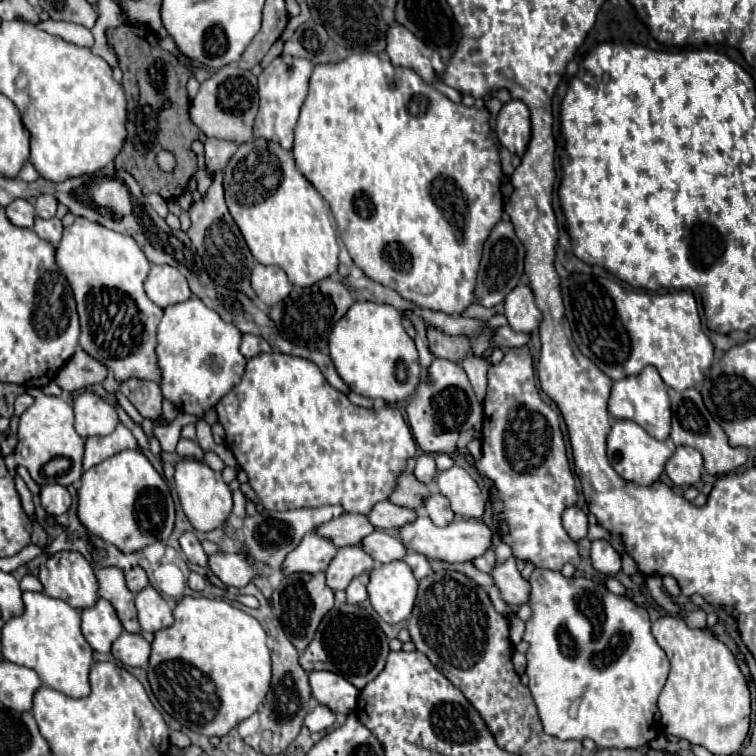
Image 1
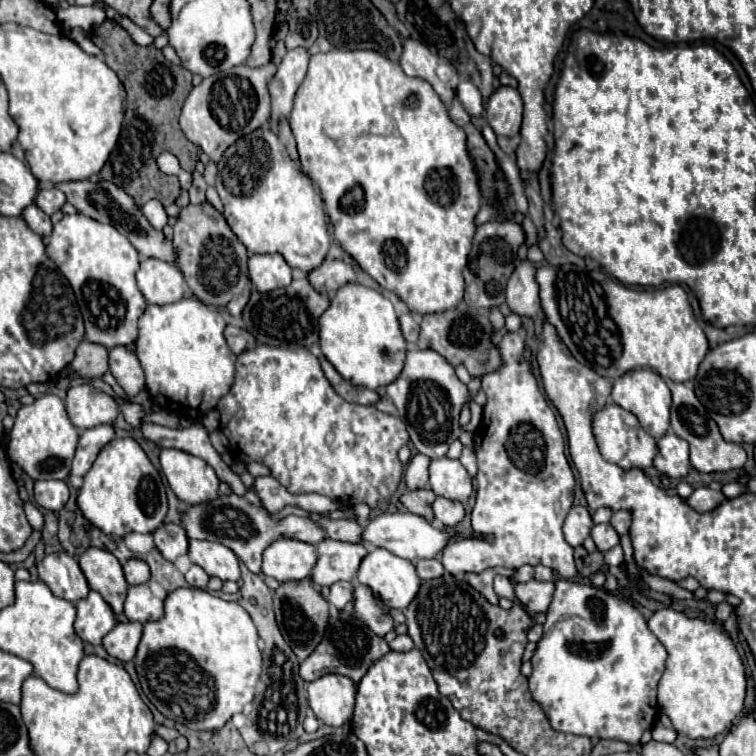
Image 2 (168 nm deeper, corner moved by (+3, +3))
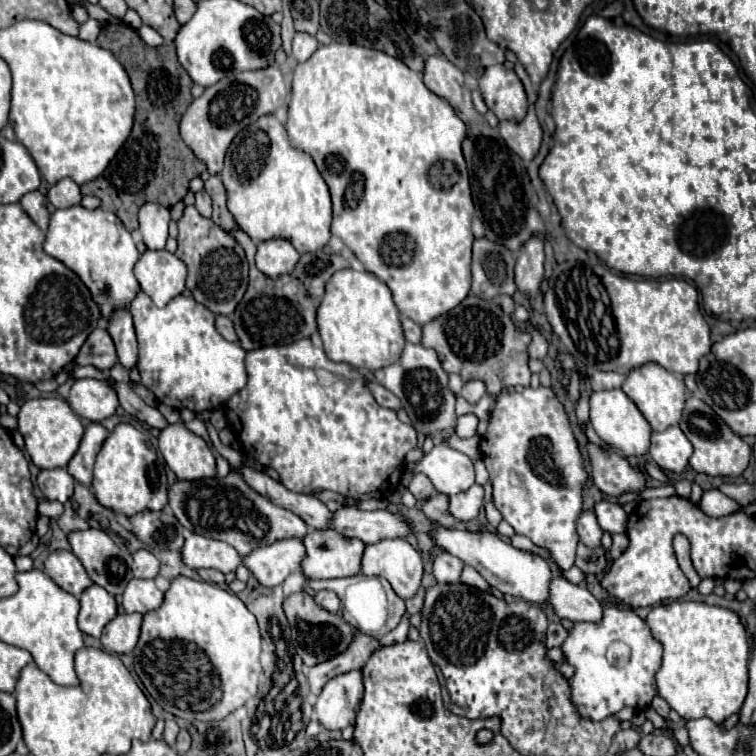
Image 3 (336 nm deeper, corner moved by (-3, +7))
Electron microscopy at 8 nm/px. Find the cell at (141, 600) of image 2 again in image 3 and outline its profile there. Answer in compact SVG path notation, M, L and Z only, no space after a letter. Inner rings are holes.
M131 579L123 593L123 607L127 613L147 613L163 605L163 593L151 579Z

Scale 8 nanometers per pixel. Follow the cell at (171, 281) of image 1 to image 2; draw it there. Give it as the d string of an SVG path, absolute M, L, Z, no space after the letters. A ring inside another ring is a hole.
M153 257L143 259L135 277L147 303L167 305L179 301L185 295L183 273L173 263Z

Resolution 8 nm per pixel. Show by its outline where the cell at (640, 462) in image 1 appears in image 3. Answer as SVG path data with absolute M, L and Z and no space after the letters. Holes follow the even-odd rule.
M593 391L591 393L591 425L595 433L611 447L619 449L625 457L641 457L649 451L649 437L651 437L651 425L643 417L643 413L637 409L637 405L621 391Z

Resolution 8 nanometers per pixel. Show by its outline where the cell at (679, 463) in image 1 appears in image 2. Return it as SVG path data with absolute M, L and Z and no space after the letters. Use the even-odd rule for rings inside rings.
M667 431L657 439L659 453L653 459L653 467L671 479L683 479L689 473L689 445L673 431Z

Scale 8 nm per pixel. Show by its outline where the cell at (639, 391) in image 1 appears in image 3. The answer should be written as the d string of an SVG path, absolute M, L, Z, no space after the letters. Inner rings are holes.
M645 363L633 369L623 383L623 393L639 407L639 411L645 415L653 431L665 431L665 427L677 425L681 419L685 397L687 397L685 383L657 363Z

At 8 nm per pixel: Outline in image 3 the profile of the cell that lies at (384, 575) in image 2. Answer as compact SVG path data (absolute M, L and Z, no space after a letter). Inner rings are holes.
M383 539L365 547L361 571L365 575L385 577L401 599L411 599L421 587L423 559L409 541Z

